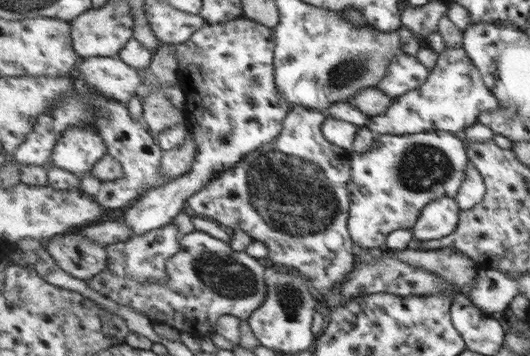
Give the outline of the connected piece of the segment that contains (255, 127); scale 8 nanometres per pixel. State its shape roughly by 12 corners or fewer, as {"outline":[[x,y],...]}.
{"outline":[[245,16],[171,46],[198,152],[116,216],[135,235],[277,140],[274,29]]}

